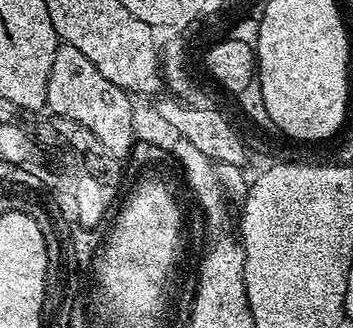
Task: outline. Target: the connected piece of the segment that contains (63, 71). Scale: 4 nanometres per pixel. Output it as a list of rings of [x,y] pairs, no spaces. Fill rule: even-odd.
[[[61,43],[54,54],[54,66],[50,66],[48,79],[47,111],[53,112],[53,117],[79,124],[81,128],[90,130],[102,146],[111,154],[112,159],[127,161],[132,155],[133,143],[138,133],[132,125],[133,97],[123,92],[114,82],[98,74],[94,62],[82,54],[82,50],[74,50],[74,46]]]

